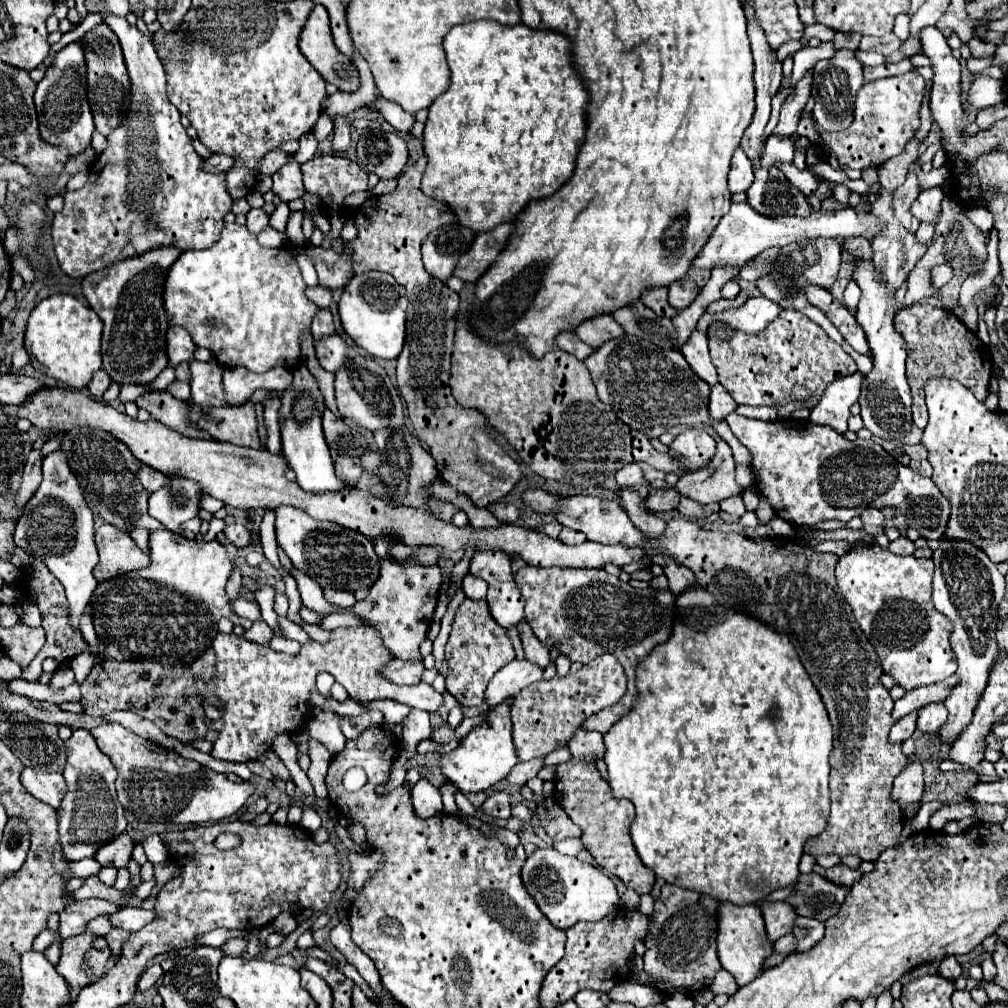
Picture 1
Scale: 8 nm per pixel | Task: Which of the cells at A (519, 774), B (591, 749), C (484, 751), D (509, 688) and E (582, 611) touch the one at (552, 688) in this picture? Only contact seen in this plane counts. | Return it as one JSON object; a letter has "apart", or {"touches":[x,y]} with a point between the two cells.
{"A":{"touches":[532,759]},"B":{"touches":[572,735]},"C":{"touches":[512,735]},"D":{"touches":[528,685]},"E":{"touches":[626,682]}}

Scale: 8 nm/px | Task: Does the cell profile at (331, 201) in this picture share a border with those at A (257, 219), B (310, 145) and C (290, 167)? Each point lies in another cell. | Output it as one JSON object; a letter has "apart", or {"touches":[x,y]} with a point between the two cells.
{"A":"apart","B":{"touches":[307,160]},"C":{"touches":[301,178]}}

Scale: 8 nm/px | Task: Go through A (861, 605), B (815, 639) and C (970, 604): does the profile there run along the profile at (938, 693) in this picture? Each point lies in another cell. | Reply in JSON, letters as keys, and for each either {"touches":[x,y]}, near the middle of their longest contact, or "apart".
{"A":{"touches":[931,683]},"B":{"touches":[892,711]},"C":{"touches":[953,686]}}

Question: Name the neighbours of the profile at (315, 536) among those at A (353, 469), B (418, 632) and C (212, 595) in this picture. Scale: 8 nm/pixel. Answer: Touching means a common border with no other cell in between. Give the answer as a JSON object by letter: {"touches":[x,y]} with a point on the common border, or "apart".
{"A":"apart","B":{"touches":[378,575]},"C":"apart"}

